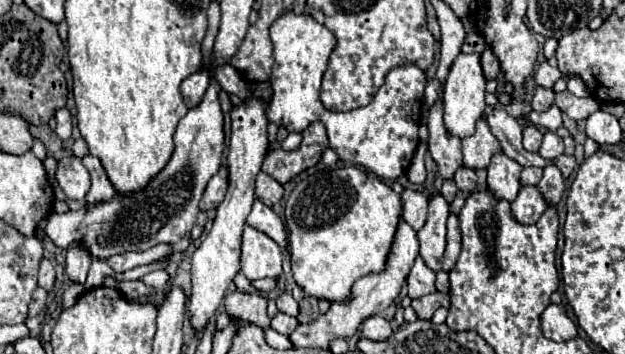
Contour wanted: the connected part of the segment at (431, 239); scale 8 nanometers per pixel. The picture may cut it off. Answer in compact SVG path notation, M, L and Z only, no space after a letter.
M439 193L429 199L429 211L427 211L427 221L423 229L417 233L419 235L419 245L421 251L419 255L423 257L425 265L433 271L441 269L441 259L445 253L445 225L451 209L445 197Z

